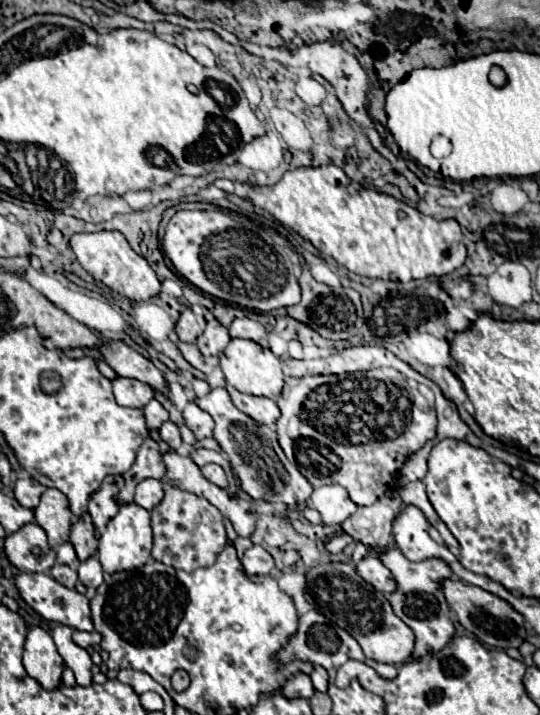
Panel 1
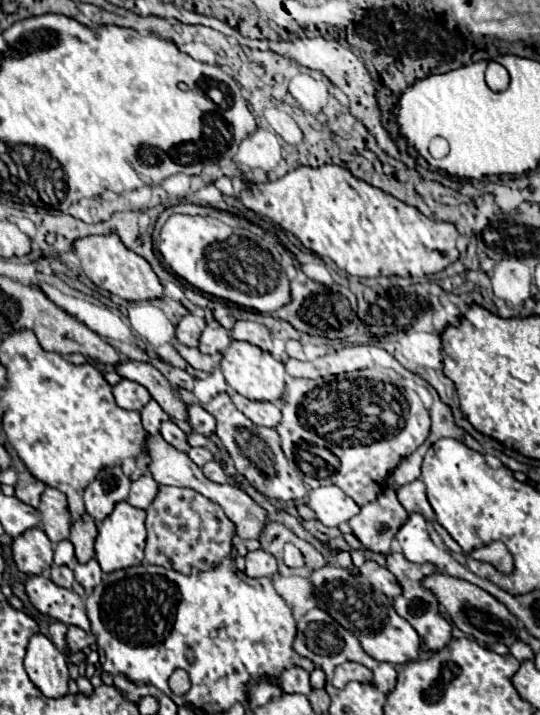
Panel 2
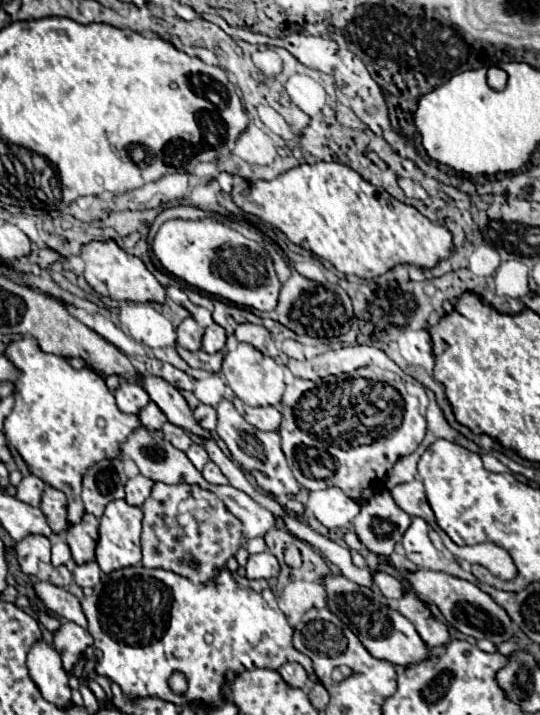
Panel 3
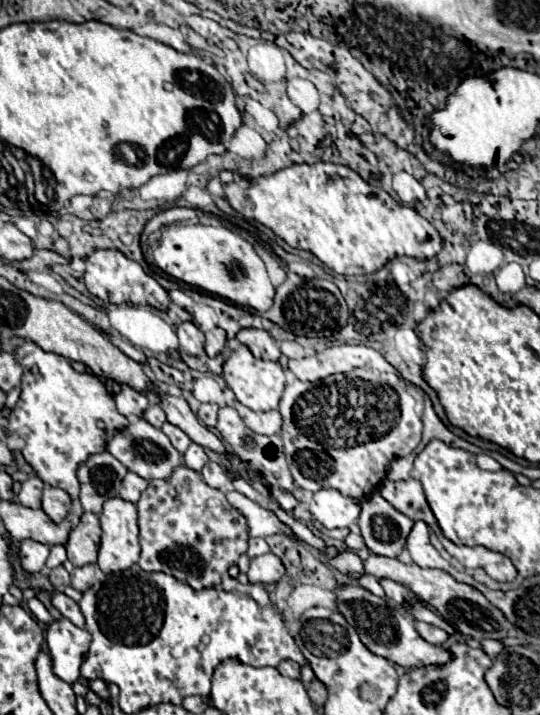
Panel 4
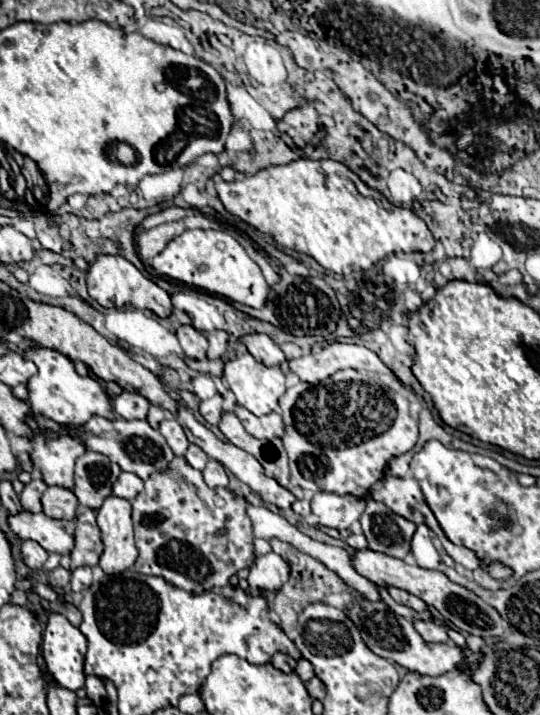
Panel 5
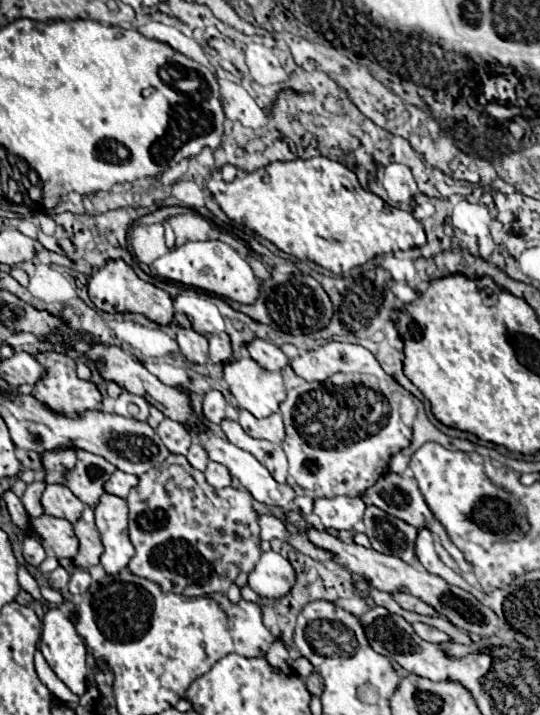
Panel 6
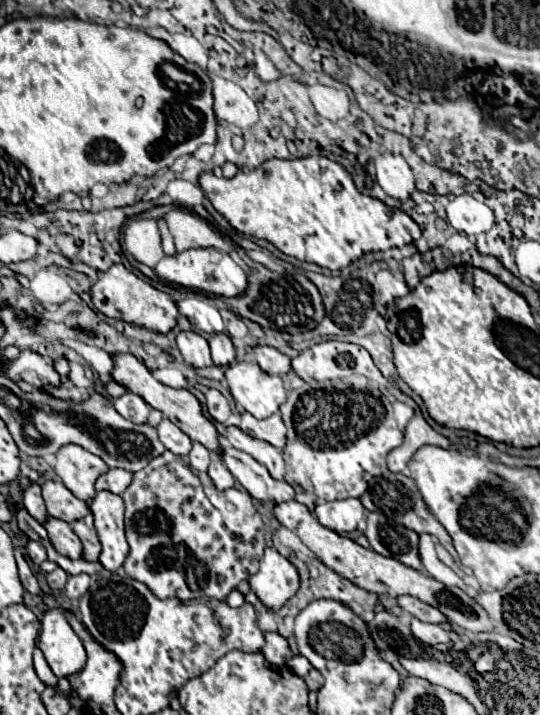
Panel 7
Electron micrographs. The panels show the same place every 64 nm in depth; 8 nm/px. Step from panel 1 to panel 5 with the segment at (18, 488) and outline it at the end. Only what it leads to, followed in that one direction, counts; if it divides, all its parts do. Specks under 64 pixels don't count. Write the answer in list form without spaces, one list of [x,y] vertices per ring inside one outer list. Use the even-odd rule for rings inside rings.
[[[32,480],[24,486],[22,494],[20,494],[20,502],[22,502],[22,508],[24,510],[30,510],[30,512],[42,512],[42,504],[40,504],[40,498],[44,494],[48,486],[44,484],[44,480]]]

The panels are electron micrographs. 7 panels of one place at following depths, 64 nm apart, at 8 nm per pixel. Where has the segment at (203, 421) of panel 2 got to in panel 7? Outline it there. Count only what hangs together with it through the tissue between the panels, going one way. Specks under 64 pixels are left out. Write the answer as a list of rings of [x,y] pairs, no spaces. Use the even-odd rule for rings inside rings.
[[[208,390],[206,392],[206,408],[210,412],[210,416],[216,422],[226,422],[230,416],[230,406],[228,400],[218,392],[218,390]]]

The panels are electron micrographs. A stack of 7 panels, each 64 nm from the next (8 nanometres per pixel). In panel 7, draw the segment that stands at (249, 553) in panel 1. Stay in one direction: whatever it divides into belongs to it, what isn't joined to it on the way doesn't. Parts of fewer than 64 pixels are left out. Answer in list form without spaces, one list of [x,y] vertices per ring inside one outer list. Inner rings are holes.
[[[266,548],[260,560],[260,568],[254,576],[248,578],[252,592],[264,602],[264,606],[278,610],[290,600],[298,590],[298,572],[296,568],[280,556],[274,548]]]

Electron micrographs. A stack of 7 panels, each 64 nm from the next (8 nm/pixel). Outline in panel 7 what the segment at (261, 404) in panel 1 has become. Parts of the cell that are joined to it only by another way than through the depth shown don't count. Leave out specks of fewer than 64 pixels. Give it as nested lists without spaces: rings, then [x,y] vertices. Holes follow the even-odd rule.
[[[242,412],[240,428],[246,434],[250,434],[252,438],[266,440],[266,442],[270,442],[276,448],[284,448],[284,444],[286,444],[286,428],[284,428],[284,422],[282,422],[280,414],[272,414],[270,418],[258,420],[252,414]]]

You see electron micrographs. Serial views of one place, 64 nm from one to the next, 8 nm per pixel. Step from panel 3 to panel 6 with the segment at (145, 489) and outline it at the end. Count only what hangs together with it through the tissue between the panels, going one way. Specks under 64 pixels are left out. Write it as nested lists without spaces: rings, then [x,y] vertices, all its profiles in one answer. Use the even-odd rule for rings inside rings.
[[[116,470],[116,472],[112,474],[112,478],[106,482],[104,490],[106,490],[108,494],[120,496],[120,498],[128,498],[128,492],[130,492],[132,488],[136,488],[136,484],[138,484],[138,478],[136,478],[136,476]]]

